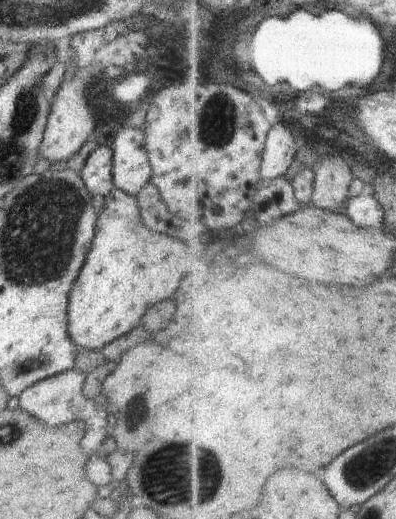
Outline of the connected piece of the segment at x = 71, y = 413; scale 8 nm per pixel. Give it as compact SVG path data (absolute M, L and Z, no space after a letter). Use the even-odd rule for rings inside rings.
M75 368L62 372L61 374L46 378L45 380L36 382L33 386L26 388L19 396L19 406L31 416L39 418L41 422L52 427L58 427L73 421L84 422L86 426L83 438L79 440L81 448L84 452L97 453L105 460L108 459L108 454L101 453L99 447L105 440L109 430L107 428L107 413L108 410L103 406L95 403L94 399L85 396L83 385L86 375L75 370Z

